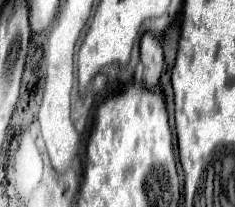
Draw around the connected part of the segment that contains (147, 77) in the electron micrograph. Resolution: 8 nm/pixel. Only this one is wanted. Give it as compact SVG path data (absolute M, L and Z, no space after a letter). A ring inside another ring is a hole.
M143 33L139 51L141 51L141 63L143 63L143 83L147 87L157 87L163 71L161 41L153 33Z

